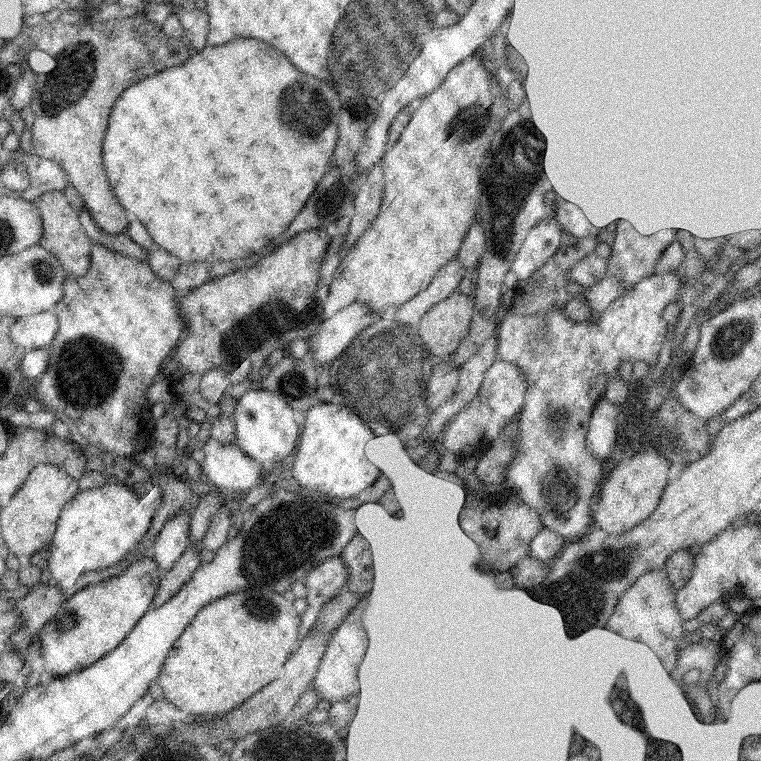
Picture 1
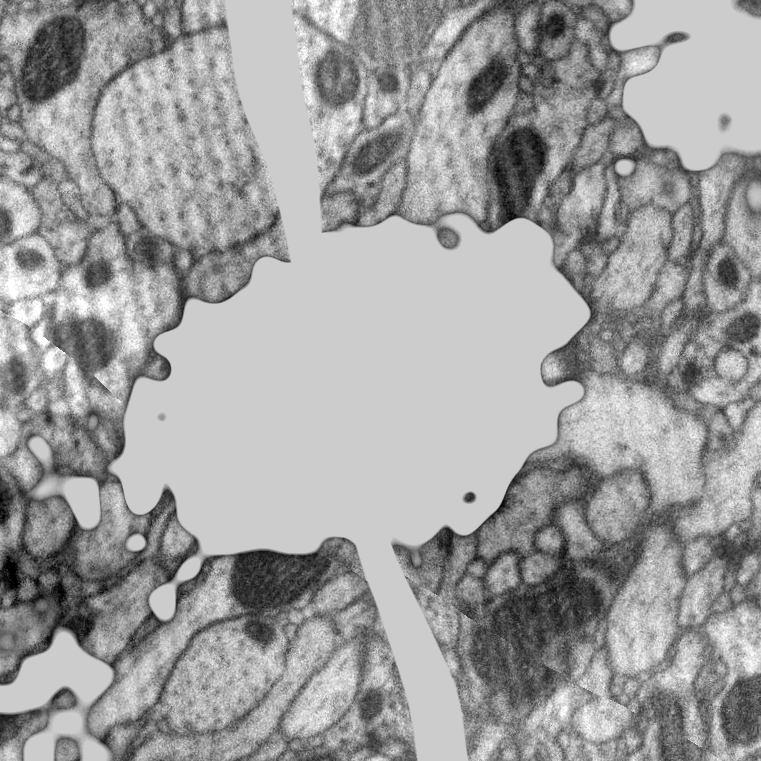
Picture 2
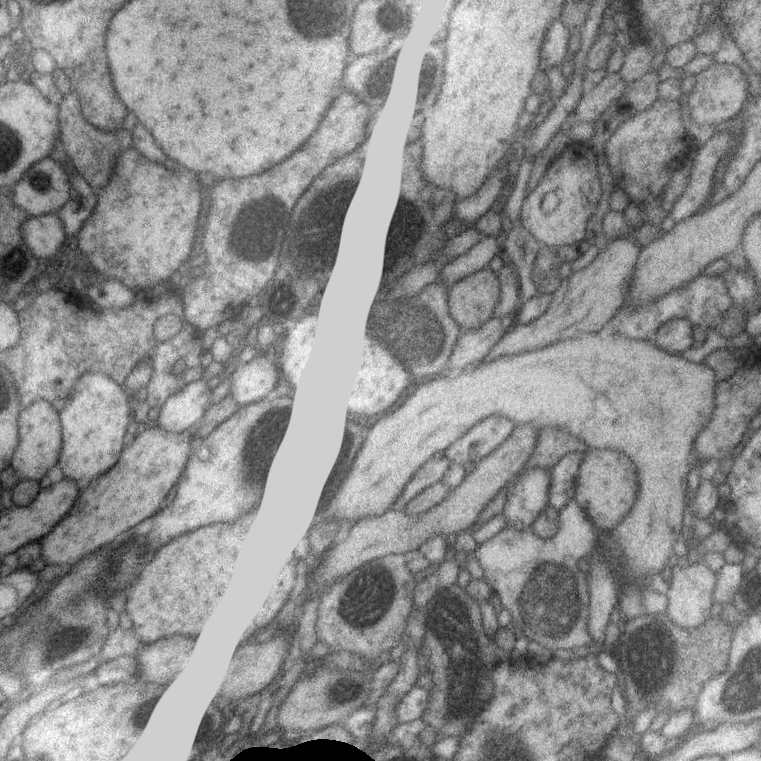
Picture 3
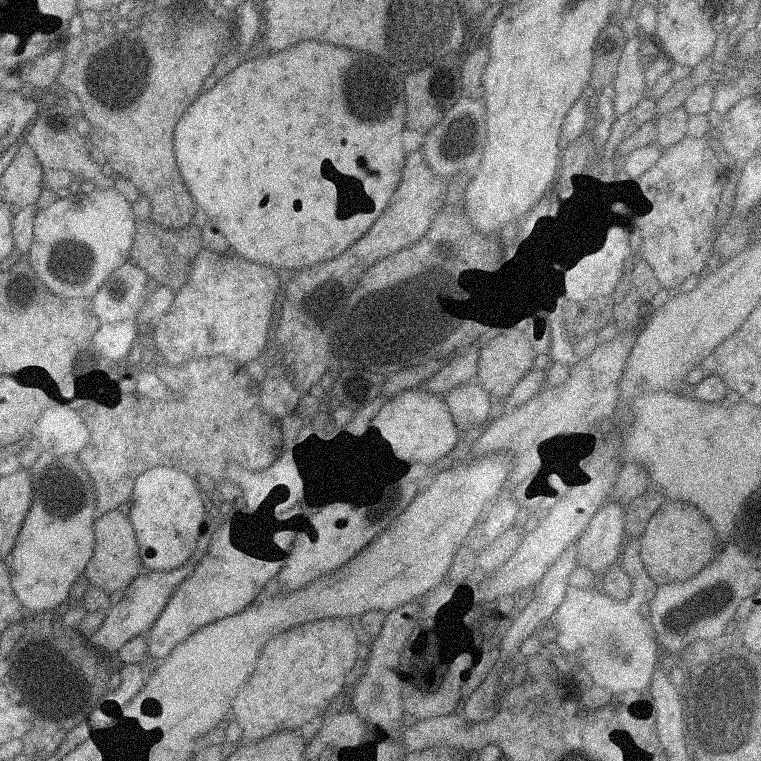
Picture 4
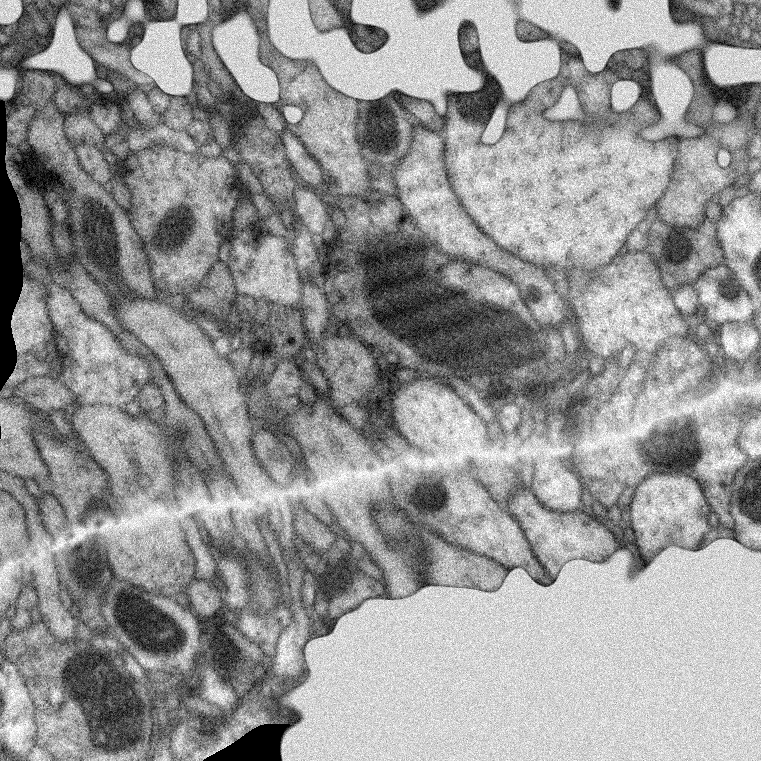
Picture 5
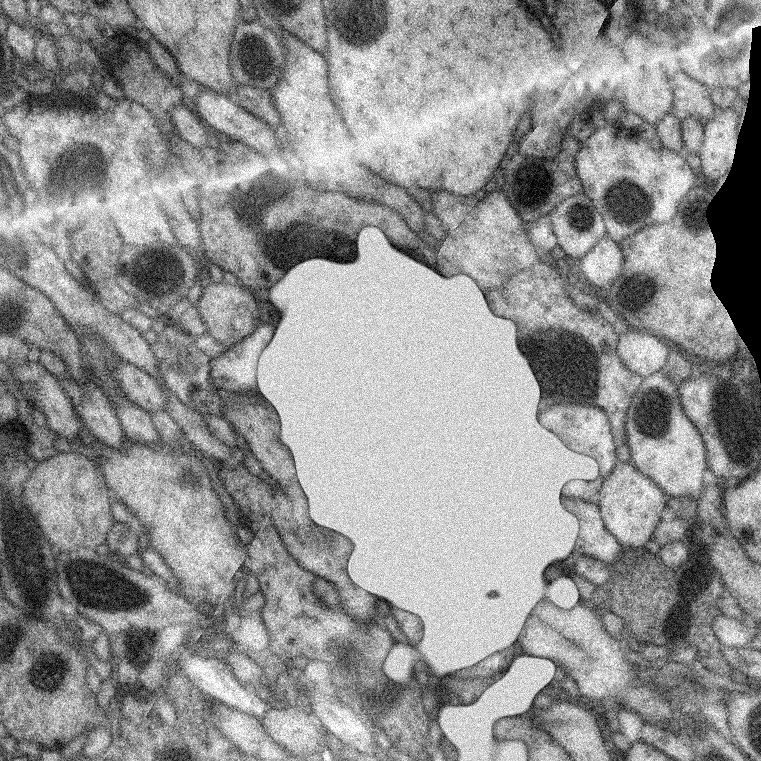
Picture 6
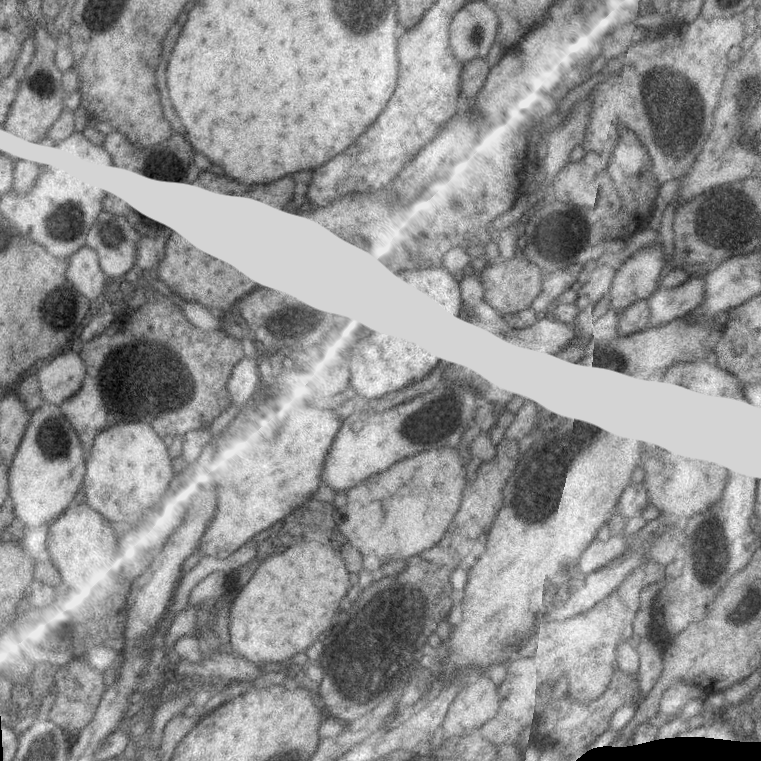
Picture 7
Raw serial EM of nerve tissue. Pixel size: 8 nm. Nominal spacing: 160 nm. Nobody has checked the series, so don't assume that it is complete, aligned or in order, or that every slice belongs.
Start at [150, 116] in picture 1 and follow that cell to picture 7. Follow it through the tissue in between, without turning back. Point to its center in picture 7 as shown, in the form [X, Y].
[277, 76]

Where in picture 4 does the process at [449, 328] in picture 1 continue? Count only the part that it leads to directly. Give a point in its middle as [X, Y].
[501, 363]

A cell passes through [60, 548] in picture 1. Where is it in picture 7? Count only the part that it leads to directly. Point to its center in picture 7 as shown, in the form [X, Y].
[129, 464]

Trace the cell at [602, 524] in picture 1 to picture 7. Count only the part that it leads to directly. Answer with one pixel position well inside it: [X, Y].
[684, 473]

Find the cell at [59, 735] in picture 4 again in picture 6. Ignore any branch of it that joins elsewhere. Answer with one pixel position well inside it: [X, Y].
[661, 605]

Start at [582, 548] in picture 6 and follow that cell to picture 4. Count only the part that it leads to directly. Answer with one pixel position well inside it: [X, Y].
[145, 598]

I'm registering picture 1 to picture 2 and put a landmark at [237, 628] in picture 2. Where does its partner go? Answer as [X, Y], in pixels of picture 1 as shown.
[249, 606]

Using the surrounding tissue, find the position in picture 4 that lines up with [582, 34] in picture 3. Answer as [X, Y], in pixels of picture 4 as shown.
[599, 89]

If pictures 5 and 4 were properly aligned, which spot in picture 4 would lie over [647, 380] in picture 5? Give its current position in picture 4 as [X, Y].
[211, 375]

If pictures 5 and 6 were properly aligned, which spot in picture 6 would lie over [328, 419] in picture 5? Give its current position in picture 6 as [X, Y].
[222, 362]

